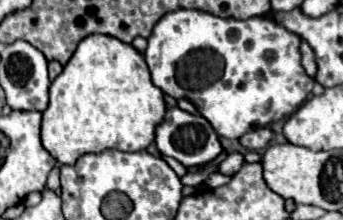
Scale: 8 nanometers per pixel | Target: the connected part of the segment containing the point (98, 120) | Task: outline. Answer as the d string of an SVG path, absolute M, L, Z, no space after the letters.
M90 34L78 42L64 70L50 84L42 146L60 164L74 164L82 154L108 148L140 152L154 140L154 130L164 112L164 92L152 84L144 56L114 36Z

